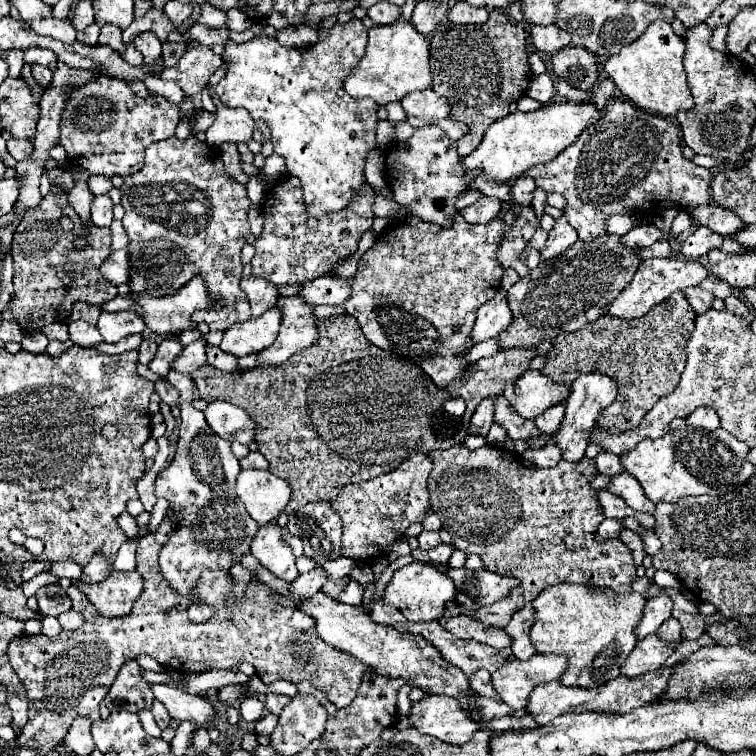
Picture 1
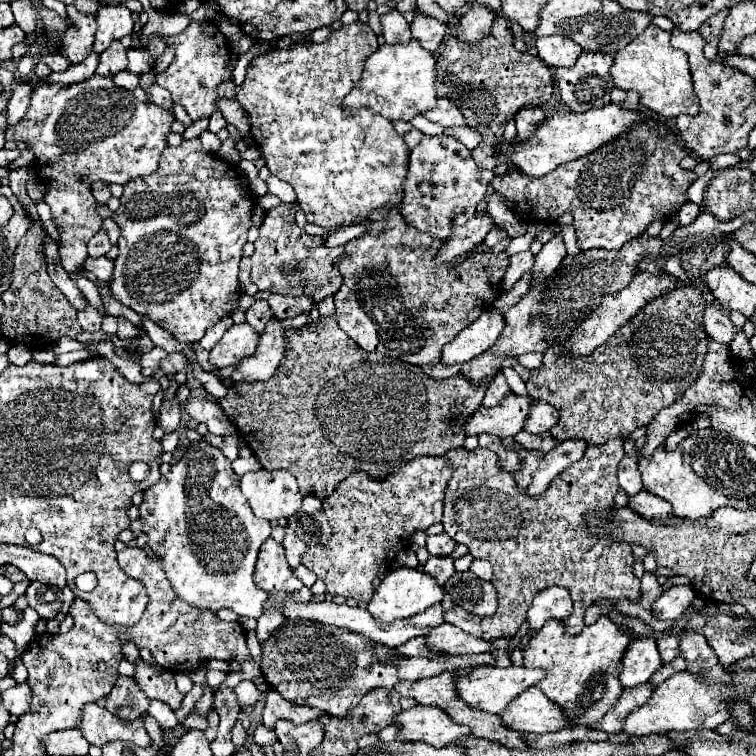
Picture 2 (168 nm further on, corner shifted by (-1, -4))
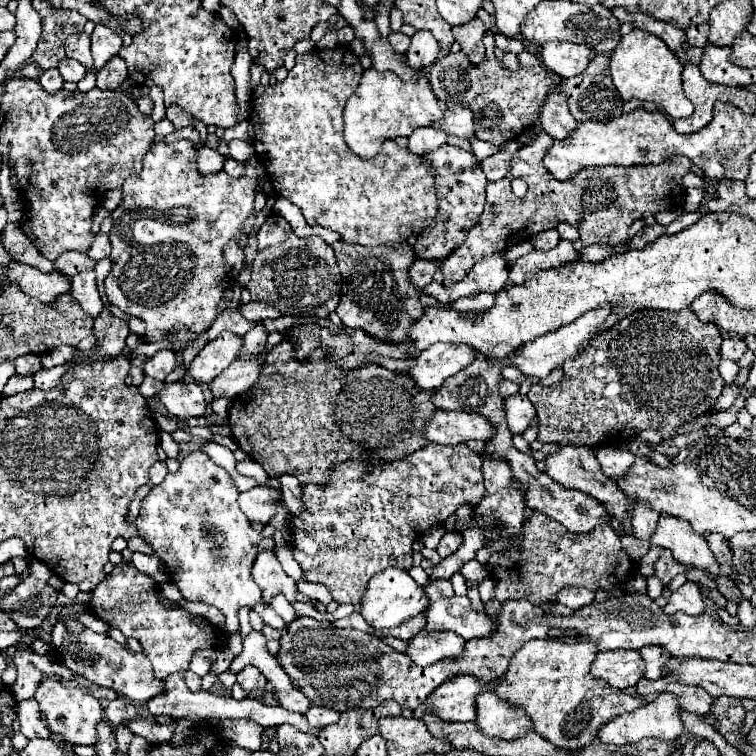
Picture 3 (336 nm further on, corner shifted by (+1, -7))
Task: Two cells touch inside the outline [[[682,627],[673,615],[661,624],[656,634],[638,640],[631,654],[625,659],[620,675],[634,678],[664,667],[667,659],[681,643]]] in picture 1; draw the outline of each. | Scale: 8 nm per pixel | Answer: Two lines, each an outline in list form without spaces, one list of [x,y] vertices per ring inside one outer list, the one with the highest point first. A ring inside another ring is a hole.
[[[673,615],[661,624],[656,633],[660,640],[665,640],[667,643],[677,643],[678,641],[681,641],[681,634],[681,623],[679,623],[679,620],[677,620]]]
[[[656,634],[646,636],[644,640],[638,640],[631,654],[625,659],[620,669],[620,675],[634,678],[641,676],[646,672],[659,670],[664,667],[667,659],[680,645],[677,643],[667,643],[660,640]]]

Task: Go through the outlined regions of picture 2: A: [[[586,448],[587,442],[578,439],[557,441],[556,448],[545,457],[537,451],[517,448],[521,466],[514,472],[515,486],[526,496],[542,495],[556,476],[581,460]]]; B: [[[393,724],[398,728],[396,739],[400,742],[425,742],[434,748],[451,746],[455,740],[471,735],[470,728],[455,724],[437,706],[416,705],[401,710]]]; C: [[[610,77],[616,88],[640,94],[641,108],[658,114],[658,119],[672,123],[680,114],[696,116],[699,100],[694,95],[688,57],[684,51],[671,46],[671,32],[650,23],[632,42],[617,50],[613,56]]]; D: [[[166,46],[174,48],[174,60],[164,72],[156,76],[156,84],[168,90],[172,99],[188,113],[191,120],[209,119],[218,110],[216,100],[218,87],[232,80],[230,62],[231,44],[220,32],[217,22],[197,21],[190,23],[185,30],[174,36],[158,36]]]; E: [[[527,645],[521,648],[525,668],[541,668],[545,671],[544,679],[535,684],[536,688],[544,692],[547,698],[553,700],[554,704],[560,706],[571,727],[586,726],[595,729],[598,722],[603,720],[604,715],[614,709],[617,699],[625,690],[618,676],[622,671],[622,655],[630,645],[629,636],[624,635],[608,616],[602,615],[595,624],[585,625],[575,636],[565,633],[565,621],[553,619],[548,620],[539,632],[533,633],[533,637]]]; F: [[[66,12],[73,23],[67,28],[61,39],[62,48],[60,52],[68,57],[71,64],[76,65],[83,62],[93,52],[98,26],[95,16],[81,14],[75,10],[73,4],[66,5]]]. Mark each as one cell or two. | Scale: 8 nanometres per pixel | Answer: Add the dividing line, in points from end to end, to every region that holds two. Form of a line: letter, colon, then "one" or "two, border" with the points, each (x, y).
A: one
B: one
C: one
D: one
E: one
F: one

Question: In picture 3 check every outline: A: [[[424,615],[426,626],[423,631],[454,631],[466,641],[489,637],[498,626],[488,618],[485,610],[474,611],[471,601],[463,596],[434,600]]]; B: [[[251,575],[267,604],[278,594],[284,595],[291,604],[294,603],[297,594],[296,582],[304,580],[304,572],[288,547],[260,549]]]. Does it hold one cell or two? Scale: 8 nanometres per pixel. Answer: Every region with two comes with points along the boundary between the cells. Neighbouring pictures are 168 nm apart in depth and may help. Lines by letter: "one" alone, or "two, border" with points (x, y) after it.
A: one
B: two, border (273, 548), (279, 565), (295, 582)

